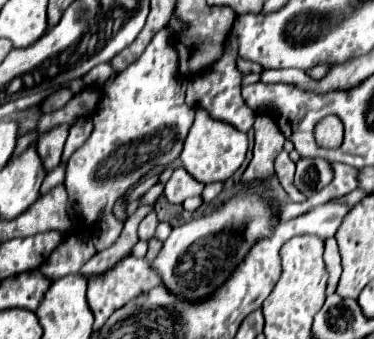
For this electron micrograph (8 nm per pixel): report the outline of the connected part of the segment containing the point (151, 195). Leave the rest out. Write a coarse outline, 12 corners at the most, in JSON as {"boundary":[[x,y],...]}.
{"boundary":[[154,185],[140,199],[139,206],[153,205],[163,193],[163,185]]}

